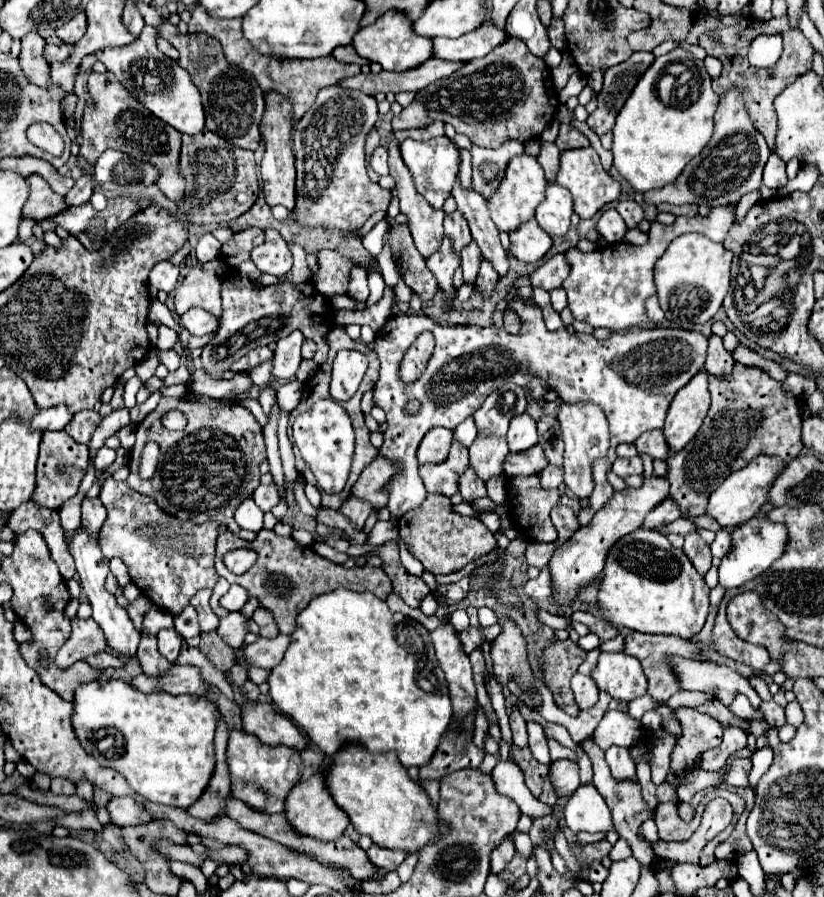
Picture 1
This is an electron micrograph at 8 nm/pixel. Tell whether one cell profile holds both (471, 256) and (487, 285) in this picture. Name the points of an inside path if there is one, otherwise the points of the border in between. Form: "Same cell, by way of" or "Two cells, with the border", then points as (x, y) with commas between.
Two cells, with the border (475, 286), (478, 271), (481, 265), (481, 258), (483, 258)

